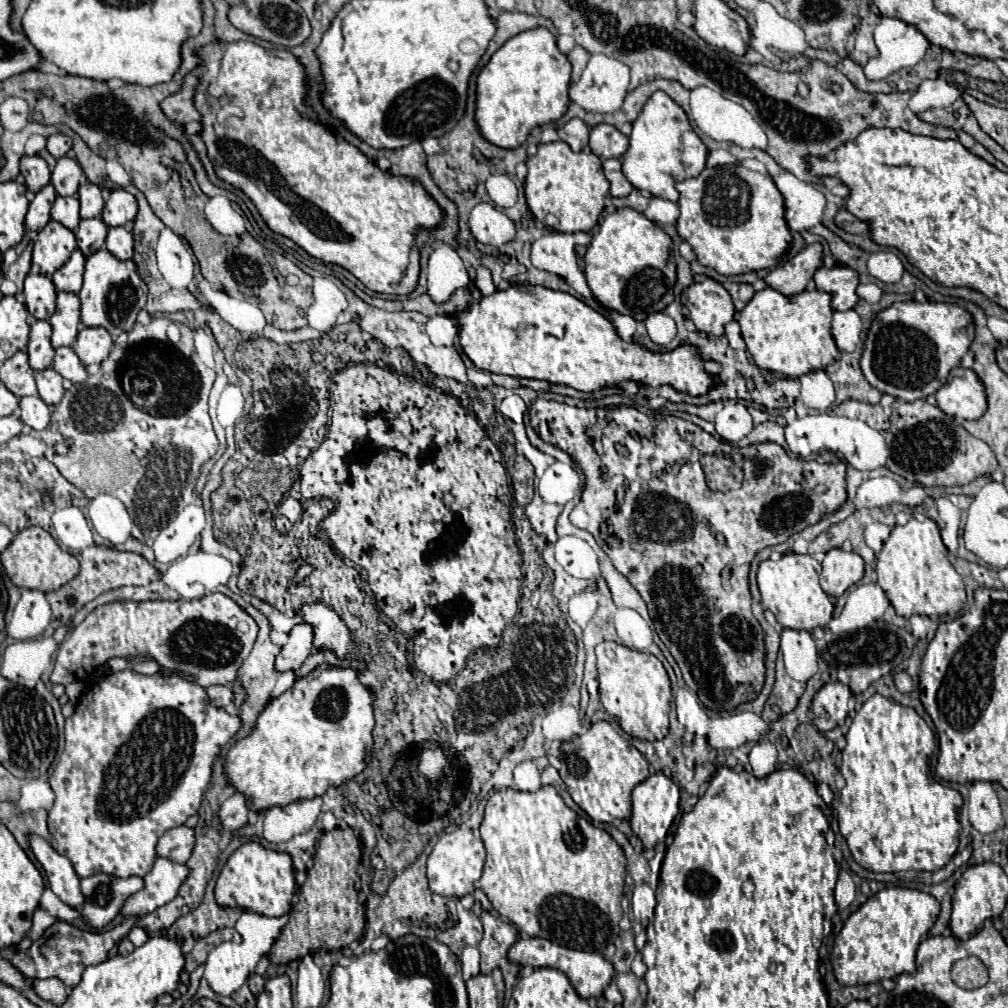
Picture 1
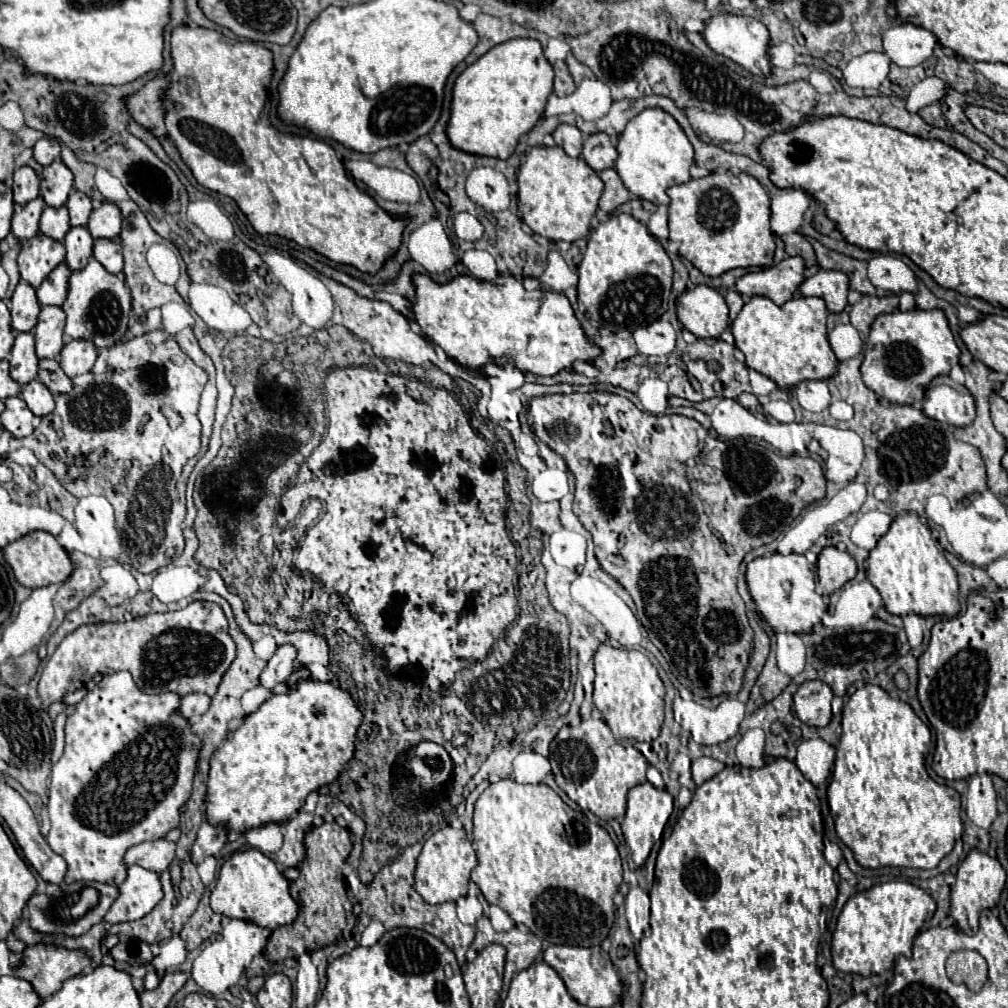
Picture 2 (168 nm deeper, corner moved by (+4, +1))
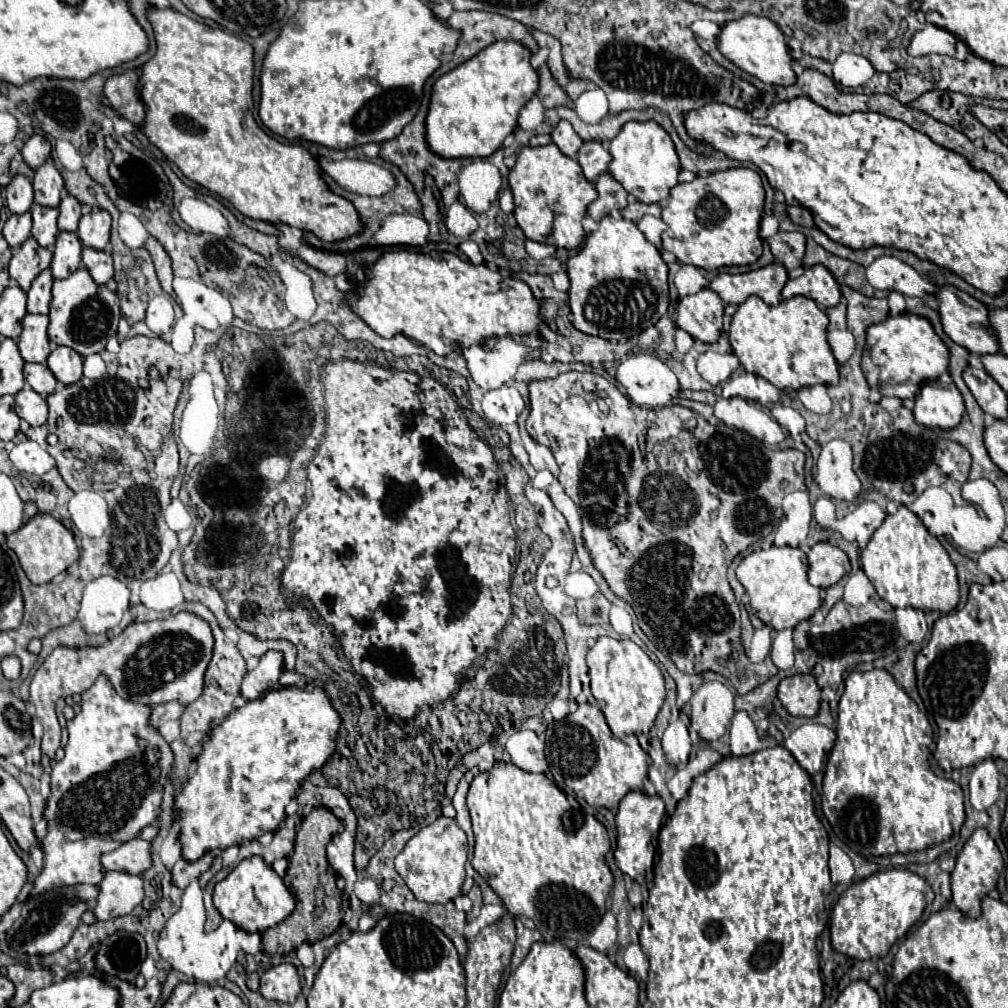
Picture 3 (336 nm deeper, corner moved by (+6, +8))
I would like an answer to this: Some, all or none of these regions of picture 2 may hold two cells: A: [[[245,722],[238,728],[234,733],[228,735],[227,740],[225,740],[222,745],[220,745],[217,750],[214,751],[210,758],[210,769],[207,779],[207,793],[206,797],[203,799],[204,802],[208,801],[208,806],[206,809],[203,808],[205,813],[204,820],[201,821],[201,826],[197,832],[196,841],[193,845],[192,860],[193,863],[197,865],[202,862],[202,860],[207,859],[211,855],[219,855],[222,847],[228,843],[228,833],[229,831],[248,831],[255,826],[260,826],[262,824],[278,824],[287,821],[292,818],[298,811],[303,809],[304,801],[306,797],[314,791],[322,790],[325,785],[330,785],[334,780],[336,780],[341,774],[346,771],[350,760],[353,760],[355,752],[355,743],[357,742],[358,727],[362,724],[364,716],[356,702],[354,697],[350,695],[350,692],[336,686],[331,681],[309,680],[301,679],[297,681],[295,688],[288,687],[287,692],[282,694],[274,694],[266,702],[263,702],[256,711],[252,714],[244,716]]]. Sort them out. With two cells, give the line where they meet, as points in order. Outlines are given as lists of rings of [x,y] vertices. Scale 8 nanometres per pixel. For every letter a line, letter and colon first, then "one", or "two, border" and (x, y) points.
A: two, border (204, 820), (214, 824), (222, 823), (229, 830)

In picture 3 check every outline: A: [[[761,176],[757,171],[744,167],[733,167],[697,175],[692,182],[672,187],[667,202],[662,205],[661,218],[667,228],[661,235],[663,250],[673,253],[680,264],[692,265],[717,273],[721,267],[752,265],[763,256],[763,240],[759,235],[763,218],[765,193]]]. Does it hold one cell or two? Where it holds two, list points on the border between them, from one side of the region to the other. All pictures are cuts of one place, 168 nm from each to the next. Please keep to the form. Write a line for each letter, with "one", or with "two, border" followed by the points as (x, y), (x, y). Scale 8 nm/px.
A: one

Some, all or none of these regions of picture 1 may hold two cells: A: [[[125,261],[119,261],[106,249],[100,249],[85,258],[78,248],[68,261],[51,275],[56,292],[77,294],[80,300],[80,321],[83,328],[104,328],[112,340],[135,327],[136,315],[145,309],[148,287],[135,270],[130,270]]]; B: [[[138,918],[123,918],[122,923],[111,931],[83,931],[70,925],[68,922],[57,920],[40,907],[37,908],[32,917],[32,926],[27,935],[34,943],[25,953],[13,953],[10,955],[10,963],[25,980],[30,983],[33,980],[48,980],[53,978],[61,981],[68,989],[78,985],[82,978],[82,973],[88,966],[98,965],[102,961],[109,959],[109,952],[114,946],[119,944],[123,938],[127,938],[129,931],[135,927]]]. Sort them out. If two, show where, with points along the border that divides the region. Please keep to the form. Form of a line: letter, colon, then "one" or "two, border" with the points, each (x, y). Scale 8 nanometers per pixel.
A: two, border (86, 258), (83, 266), (82, 284), (78, 293)
B: two, border (57, 921), (45, 931), (34, 942)

